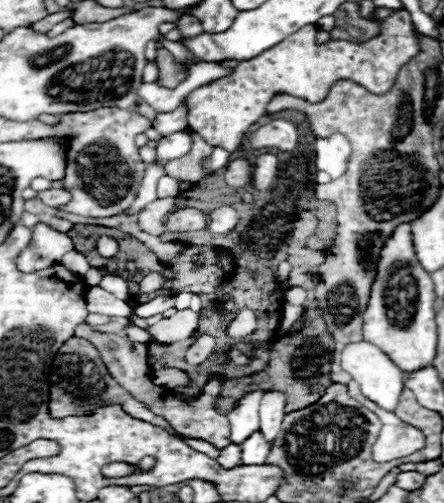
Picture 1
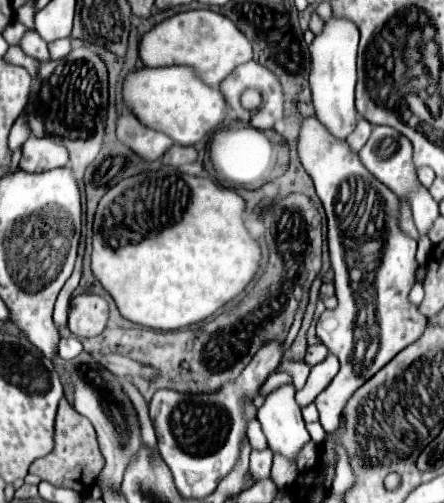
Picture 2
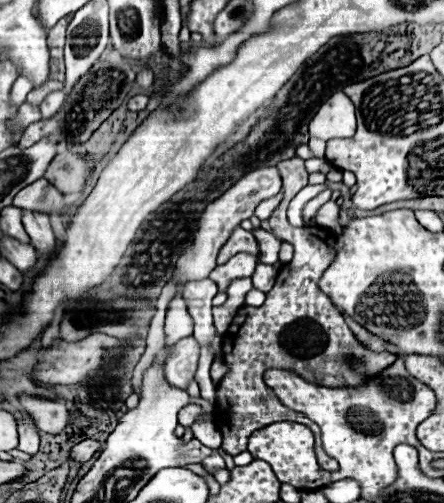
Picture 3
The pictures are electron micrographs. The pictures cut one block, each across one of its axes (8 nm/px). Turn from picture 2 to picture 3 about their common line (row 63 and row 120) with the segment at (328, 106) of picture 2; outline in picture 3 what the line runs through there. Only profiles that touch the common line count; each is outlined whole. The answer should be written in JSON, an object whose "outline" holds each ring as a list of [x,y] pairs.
{"outline":[[[344,92],[330,96],[310,120],[310,136],[330,140],[330,138],[350,138],[356,132],[354,104]]]}

